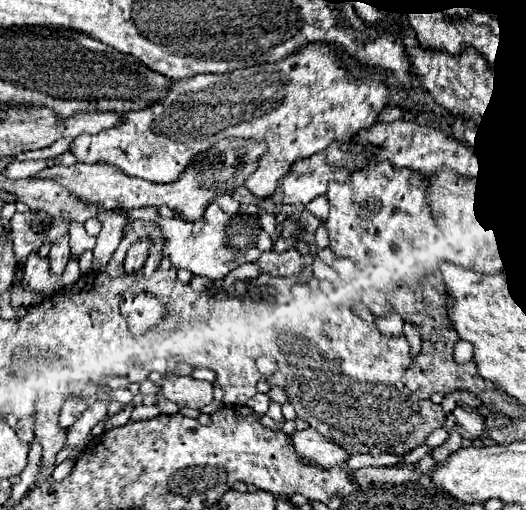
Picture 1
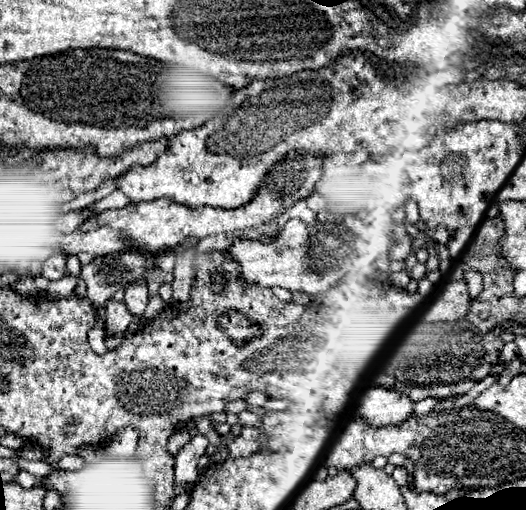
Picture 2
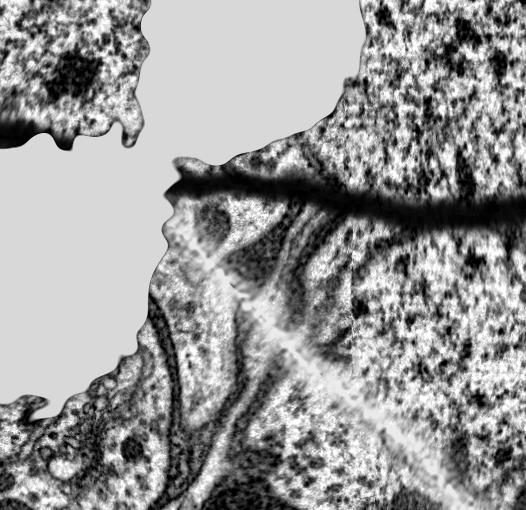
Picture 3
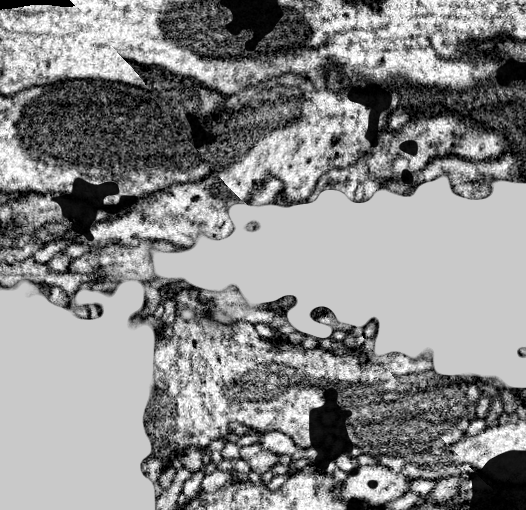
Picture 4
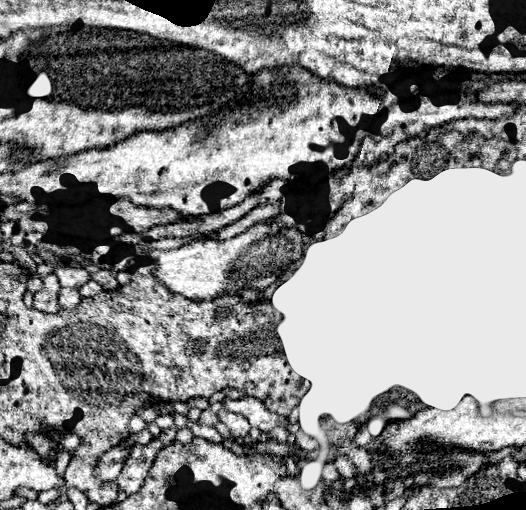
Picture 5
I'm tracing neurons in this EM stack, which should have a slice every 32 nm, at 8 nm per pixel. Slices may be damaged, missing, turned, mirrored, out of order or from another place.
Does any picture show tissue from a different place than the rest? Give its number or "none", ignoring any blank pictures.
3

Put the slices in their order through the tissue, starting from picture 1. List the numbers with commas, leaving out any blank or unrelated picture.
1, 2, 4, 5

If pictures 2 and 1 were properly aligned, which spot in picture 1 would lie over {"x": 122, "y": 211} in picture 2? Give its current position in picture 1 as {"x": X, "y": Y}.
{"x": 66, "y": 169}

